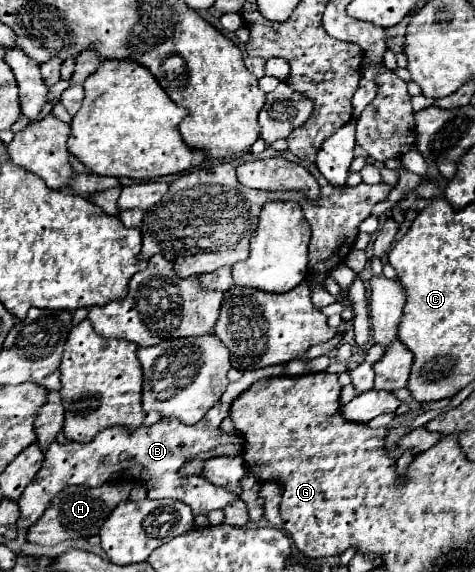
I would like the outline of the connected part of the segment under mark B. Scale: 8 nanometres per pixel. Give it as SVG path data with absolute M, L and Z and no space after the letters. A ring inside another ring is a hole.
M216 403L206 415L204 421L198 425L184 427L178 419L160 419L154 427L138 427L134 431L126 431L122 427L110 427L104 429L94 441L82 445L82 443L70 443L66 447L54 443L46 451L46 461L42 465L42 471L38 471L36 481L32 481L18 505L20 505L20 517L16 521L18 529L28 529L32 527L46 511L50 501L62 491L62 485L84 485L84 487L98 487L106 481L110 481L110 475L118 475L124 479L128 473L132 477L138 477L140 481L146 483L148 487L148 497L150 499L180 499L186 503L194 515L208 515L214 509L224 509L232 503L236 503L240 497L226 487L216 487L204 481L198 475L176 479L174 483L174 469L180 469L190 457L196 453L208 451L220 443L234 443L236 435L234 433L222 433L220 423L224 417L228 417L230 405L226 403ZM118 465L122 469L118 469Z

